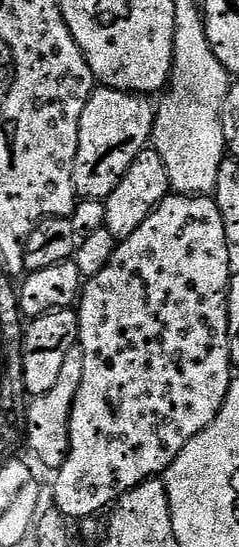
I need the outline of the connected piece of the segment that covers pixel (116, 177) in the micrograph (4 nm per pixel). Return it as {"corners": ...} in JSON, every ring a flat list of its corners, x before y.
{"corners":[[106,87,96,88,89,103,85,103,85,112,81,114,81,131,77,135,77,159,73,163,73,183,75,192,80,198,88,201,103,201,121,183,125,171,133,167,133,159,141,155,143,149,148,148,155,132,154,104,150,105,148,98,143,95,122,93,116,89]]}

